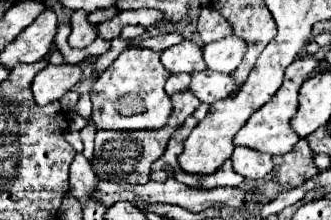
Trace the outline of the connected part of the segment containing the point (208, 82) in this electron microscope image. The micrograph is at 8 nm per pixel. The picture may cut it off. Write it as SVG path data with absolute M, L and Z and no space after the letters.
M211 69L193 71L189 89L193 91L193 95L199 101L211 105L213 101L219 101L233 91L233 79L231 79L231 75L217 73L217 71L211 71Z

